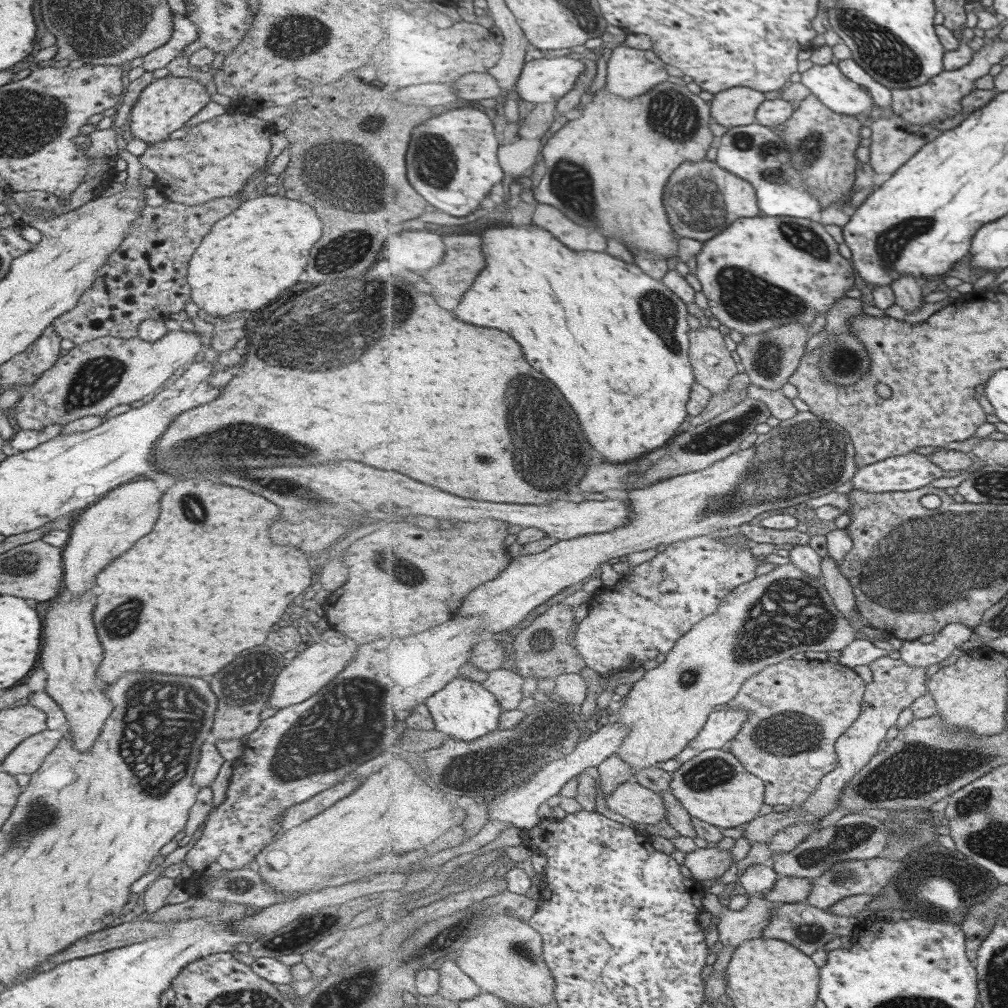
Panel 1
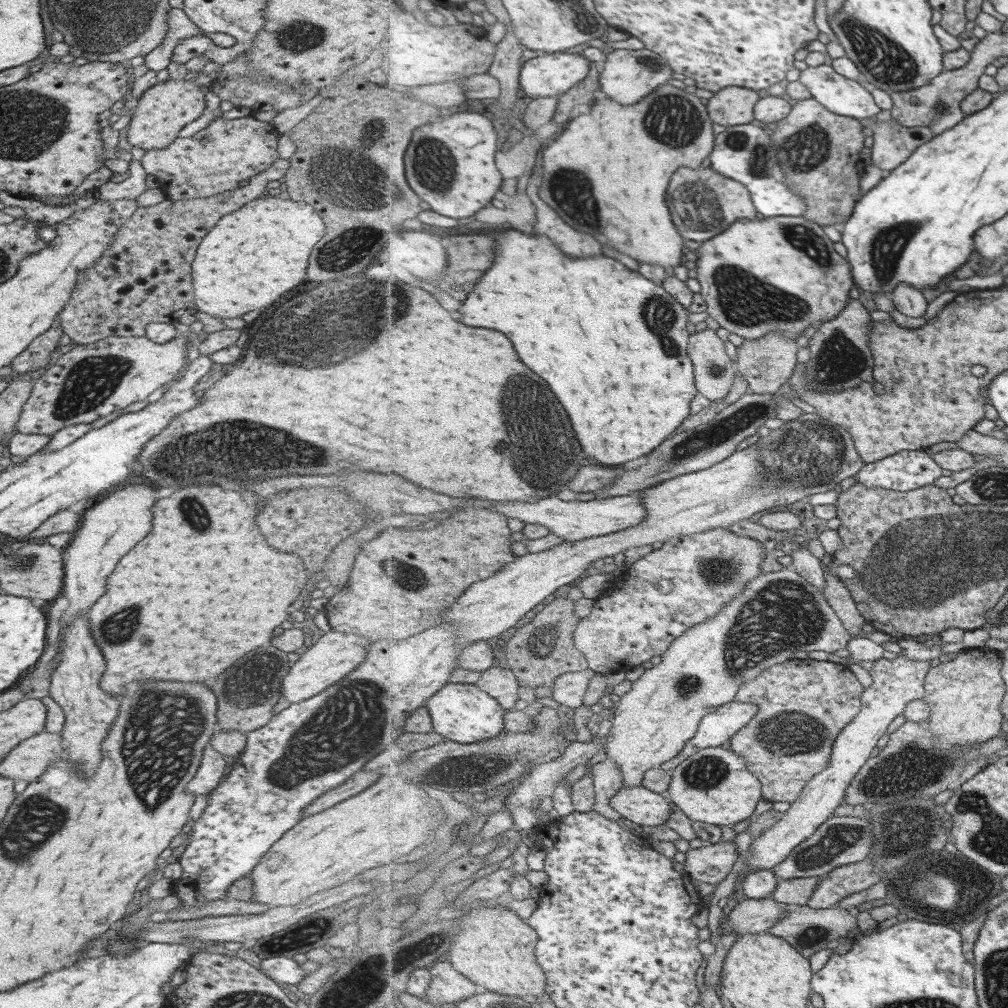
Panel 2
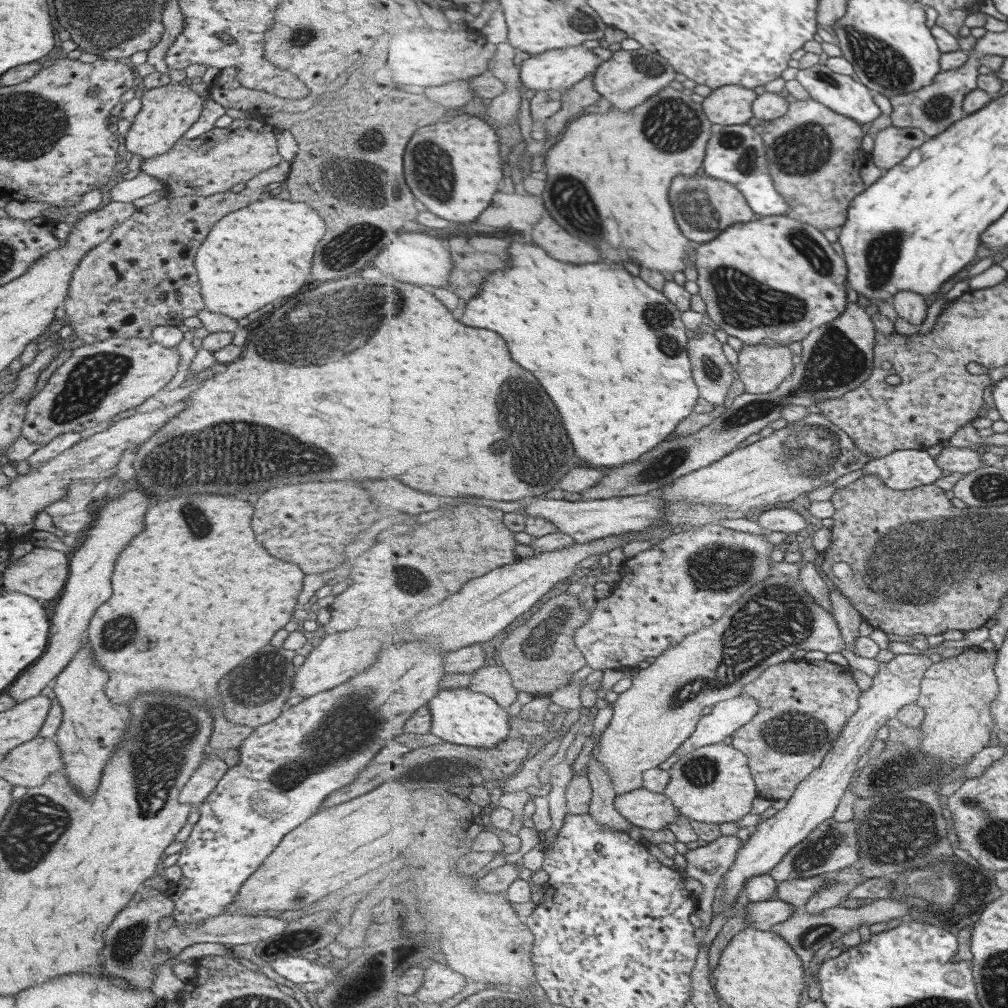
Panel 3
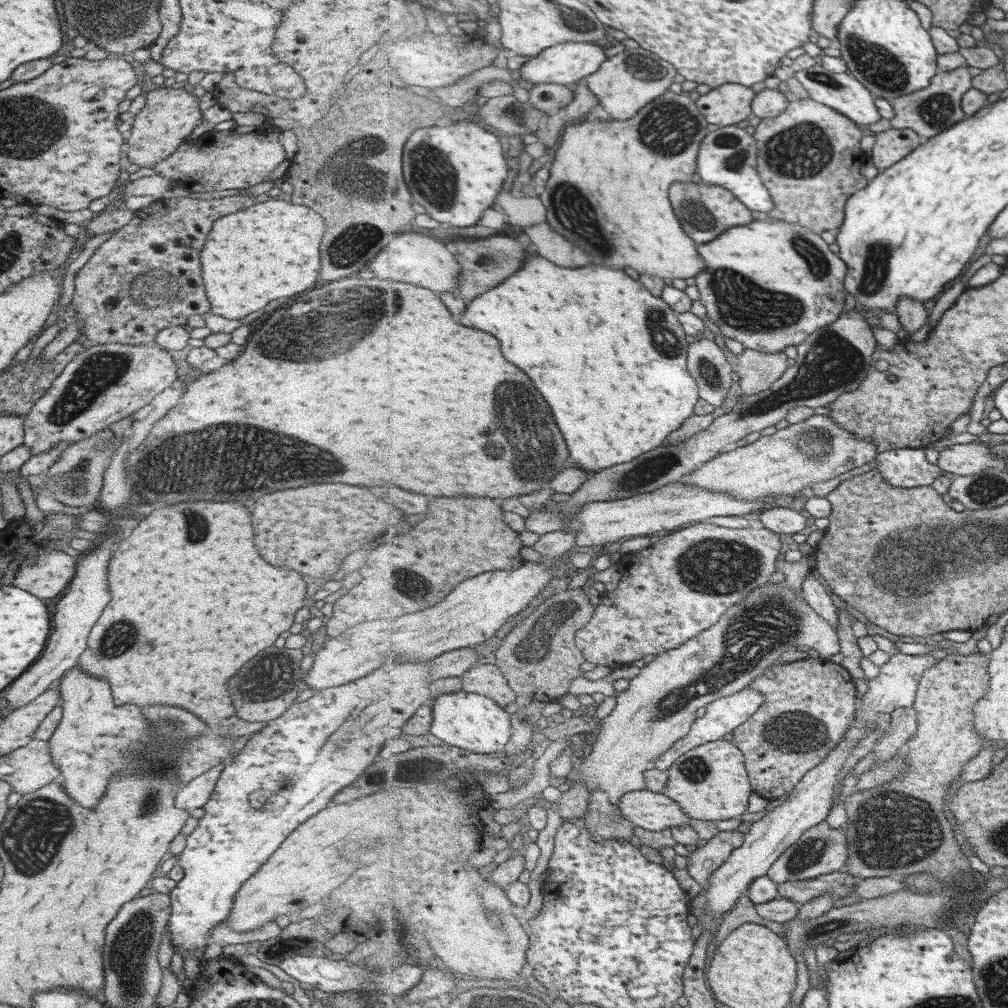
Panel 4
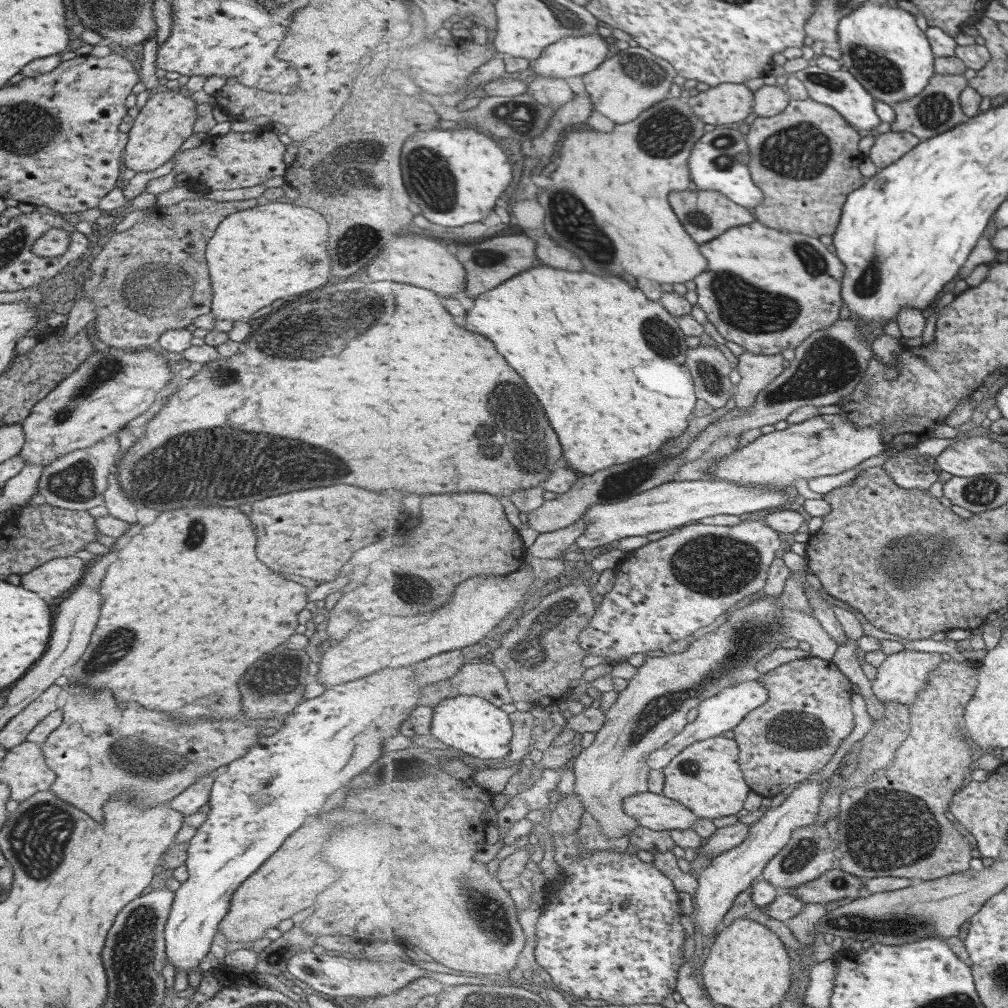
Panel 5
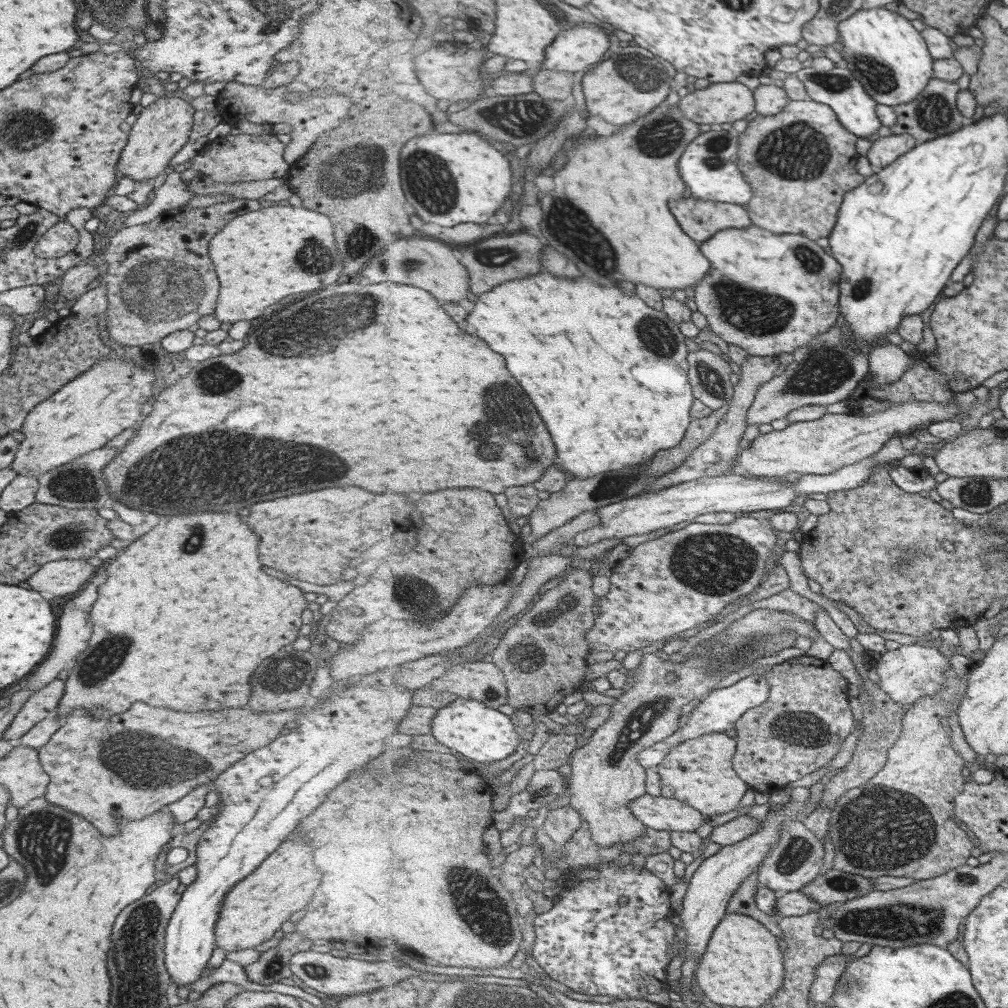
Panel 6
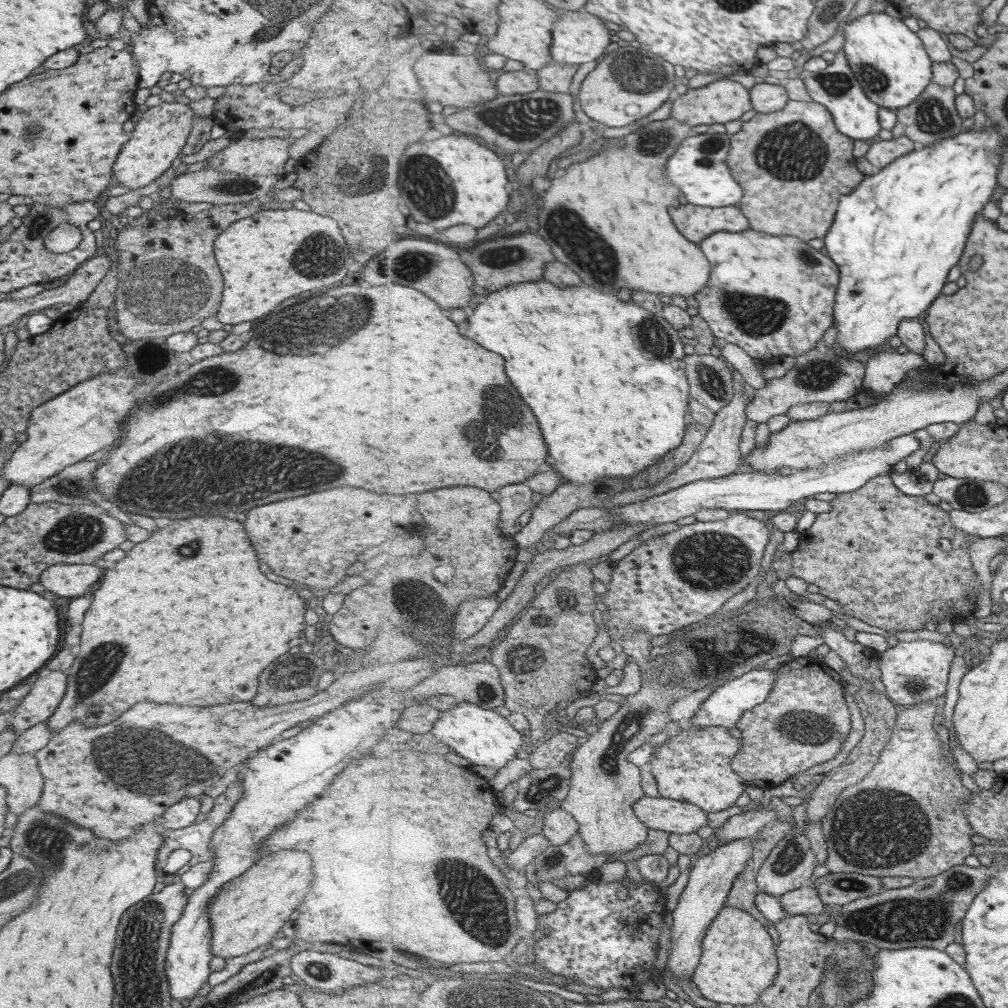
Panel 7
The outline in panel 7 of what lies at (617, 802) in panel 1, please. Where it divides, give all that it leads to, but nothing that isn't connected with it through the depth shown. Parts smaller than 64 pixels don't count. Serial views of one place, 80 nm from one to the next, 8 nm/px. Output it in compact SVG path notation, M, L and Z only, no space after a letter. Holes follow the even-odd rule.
M645 796L634 806L636 815L650 829L679 834L697 833L709 824L708 812L695 804L664 797Z

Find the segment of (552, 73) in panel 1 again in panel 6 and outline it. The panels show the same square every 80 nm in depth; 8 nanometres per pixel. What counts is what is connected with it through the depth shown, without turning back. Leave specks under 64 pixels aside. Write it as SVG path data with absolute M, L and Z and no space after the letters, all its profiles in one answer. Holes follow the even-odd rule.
M578 24L562 30L548 48L546 59L540 68L586 72L593 64L599 64L610 56L611 40L602 24Z

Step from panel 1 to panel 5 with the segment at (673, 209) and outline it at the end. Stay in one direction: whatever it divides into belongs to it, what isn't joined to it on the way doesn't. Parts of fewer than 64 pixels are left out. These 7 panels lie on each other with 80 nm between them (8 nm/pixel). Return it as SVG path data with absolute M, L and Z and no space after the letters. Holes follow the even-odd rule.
M701 191L686 195L685 192L673 192L673 208L680 219L685 220L685 226L694 240L700 245L706 244L711 240L721 236L729 228L737 228L755 222L753 210L745 208L731 200L719 191Z

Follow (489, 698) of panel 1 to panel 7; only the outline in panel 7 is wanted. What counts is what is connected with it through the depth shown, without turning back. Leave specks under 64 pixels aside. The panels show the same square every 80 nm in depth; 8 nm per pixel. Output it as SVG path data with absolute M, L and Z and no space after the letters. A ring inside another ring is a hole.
M469 701L458 703L456 707L441 714L432 731L434 737L472 765L503 768L507 766L507 762L516 758L517 752L525 745L523 734L514 728L510 718L503 718L493 709L486 709Z

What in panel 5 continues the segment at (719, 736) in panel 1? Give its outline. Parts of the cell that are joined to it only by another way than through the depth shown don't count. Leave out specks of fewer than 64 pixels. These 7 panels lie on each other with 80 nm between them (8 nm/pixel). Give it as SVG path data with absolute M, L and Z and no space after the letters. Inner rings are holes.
M750 680L749 682L742 682L734 687L726 688L717 696L704 700L697 708L699 710L697 718L685 727L685 731L682 731L676 739L669 741L666 746L653 752L653 755L648 757L649 769L663 770L672 764L675 757L680 756L681 752L695 744L695 742L715 738L723 735L723 732L733 732L741 722L745 721L749 713L767 703L769 697L768 688L763 682Z

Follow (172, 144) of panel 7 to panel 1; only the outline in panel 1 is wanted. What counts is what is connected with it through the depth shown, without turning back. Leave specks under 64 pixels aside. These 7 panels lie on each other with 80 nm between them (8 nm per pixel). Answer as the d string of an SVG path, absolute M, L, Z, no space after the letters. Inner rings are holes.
M169 74L155 79L144 86L132 106L128 114L128 132L131 132L132 138L142 140L149 145L164 141L173 130L177 130L191 116L195 116L210 101L209 97L205 87L191 77L172 77Z

